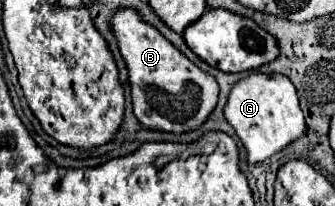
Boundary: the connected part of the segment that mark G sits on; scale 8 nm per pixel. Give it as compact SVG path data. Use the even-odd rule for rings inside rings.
M253 72L247 78L239 80L229 94L225 118L233 126L241 144L245 146L249 154L249 164L259 164L271 158L305 132L305 120L299 106L297 90L291 80L281 74Z

